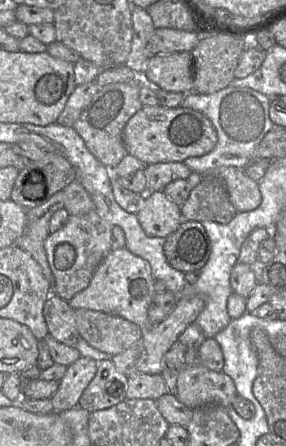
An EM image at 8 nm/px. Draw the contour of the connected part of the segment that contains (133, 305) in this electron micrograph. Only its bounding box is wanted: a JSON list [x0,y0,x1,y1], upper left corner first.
[69,247,156,330]

